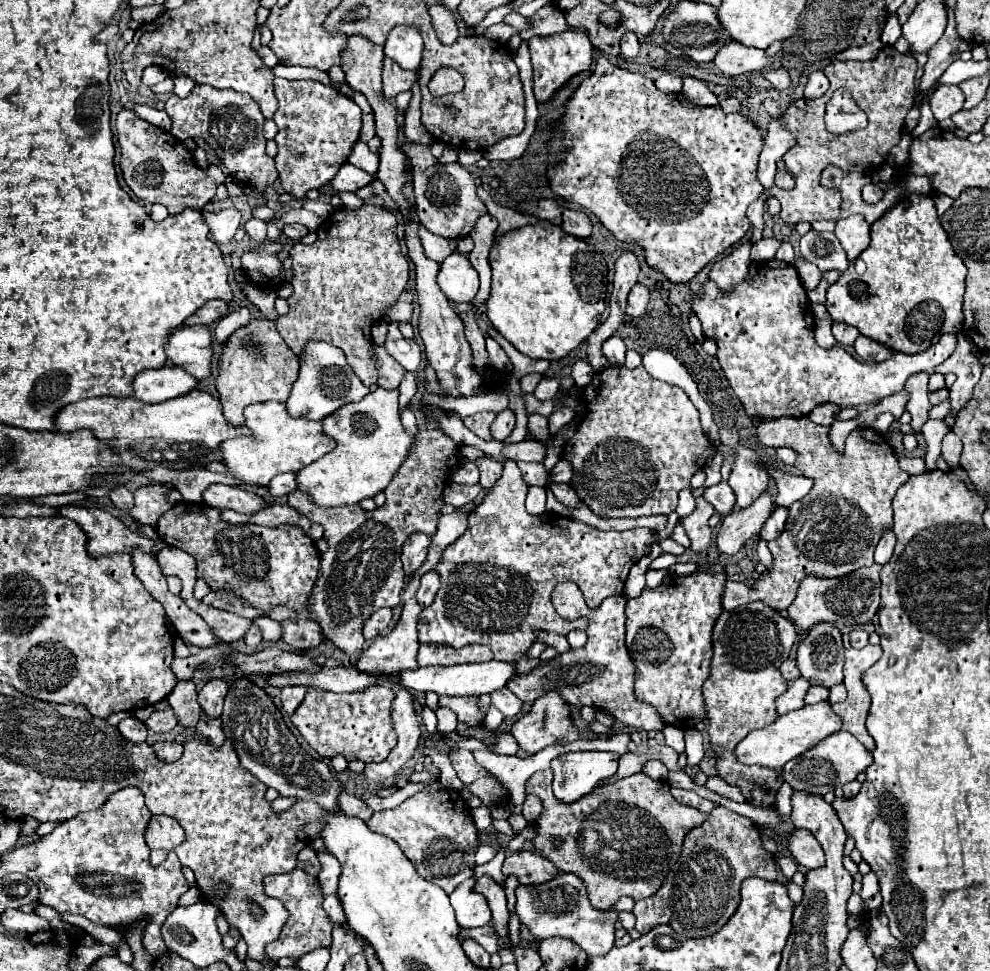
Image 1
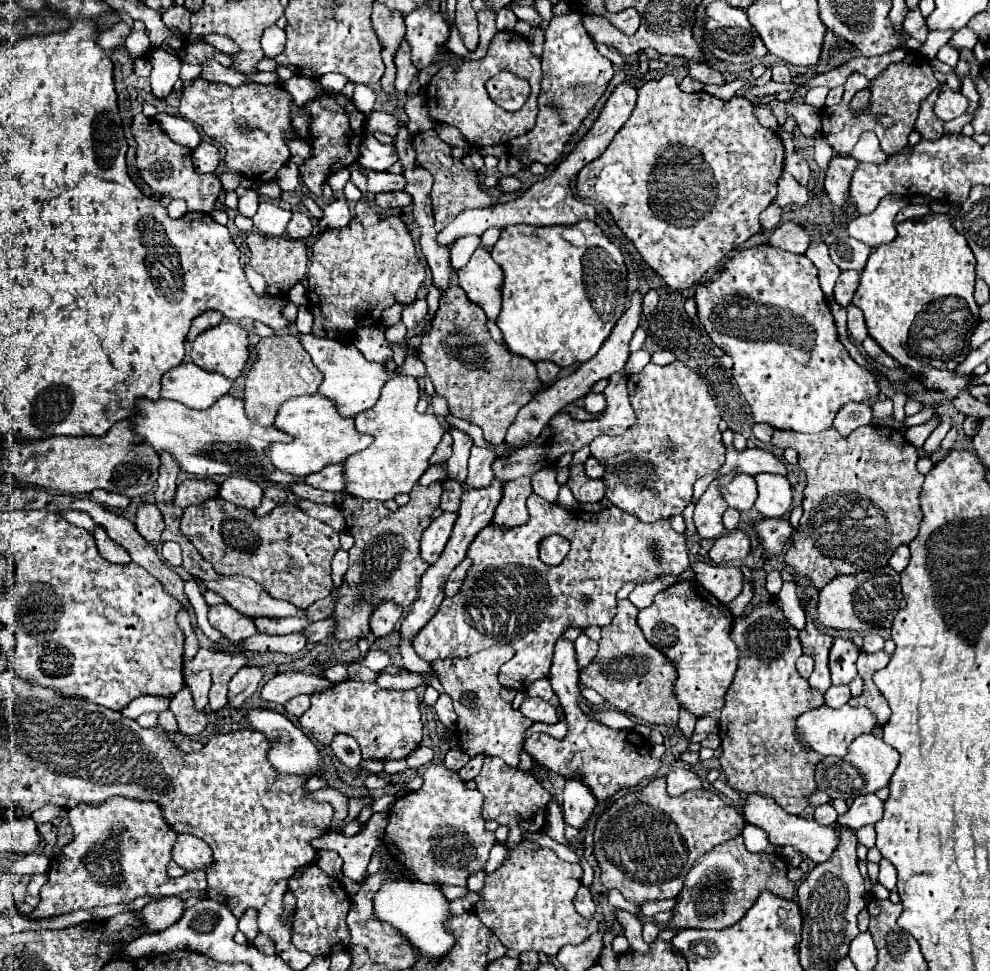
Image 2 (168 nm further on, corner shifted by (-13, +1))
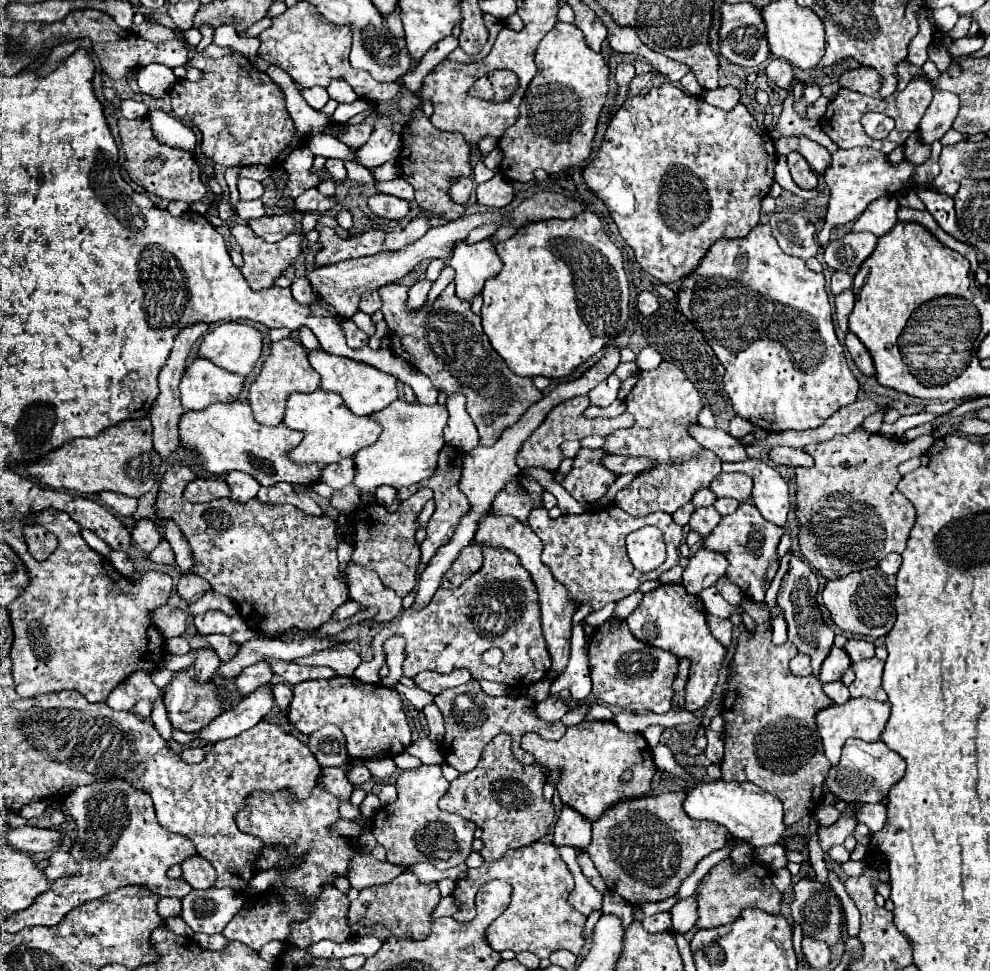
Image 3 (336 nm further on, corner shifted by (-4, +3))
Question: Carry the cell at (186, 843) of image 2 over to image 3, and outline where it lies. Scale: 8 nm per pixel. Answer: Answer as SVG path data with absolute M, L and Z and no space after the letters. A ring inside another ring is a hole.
M191 857L191 859L183 861L181 867L183 867L183 877L187 879L187 883L193 889L209 889L209 887L213 887L213 883L217 879L215 869L203 857Z

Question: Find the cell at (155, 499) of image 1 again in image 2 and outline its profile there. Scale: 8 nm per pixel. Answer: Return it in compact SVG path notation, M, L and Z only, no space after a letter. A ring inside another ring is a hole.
M186 479L178 485L176 497L172 499L174 505L178 507L188 507L206 499L212 499L218 495L218 485L210 479Z

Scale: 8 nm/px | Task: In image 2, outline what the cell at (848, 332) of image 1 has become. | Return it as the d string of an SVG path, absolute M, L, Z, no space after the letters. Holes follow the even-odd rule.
M848 305L846 311L848 311L848 333L850 333L850 337L854 341L862 343L868 337L868 329L866 329L866 323L864 323L864 315L854 305Z

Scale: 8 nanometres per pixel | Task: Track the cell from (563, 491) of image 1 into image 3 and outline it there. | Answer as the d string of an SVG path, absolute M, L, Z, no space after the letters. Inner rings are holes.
M581 449L579 455L573 459L573 469L565 477L563 487L567 493L577 499L579 503L595 503L599 501L609 485L619 477L613 475L613 471L605 471L601 467L601 455L605 455L603 449Z

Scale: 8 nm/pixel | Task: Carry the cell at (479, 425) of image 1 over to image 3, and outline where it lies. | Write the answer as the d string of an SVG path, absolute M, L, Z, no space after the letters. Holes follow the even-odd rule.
M393 283L381 287L379 293L383 297L381 311L389 325L391 351L425 373L435 389L447 395L463 393L467 397L467 413L479 431L481 445L493 445L505 429L517 423L521 415L543 397L529 377L515 375L491 347L483 333L481 317L471 311L471 303L455 297L453 283L445 287L435 303L423 305L417 311L409 311L407 307L407 285Z

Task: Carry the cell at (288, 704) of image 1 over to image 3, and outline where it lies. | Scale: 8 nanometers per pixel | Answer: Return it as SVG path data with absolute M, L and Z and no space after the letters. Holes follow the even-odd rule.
M273 685L273 699L275 699L275 705L285 711L289 705L291 705L291 699L293 699L293 691L289 685Z

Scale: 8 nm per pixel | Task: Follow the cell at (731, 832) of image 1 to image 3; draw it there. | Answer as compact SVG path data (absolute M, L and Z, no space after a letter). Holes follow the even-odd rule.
M725 859L721 863L717 863L699 883L697 887L697 903L699 903L699 921L697 927L717 927L717 925L727 925L733 923L739 913L747 907L755 907L761 909L769 915L777 915L779 913L779 903L781 903L781 891L777 891L777 887L771 883L771 871L761 865L761 863L753 863L747 869L735 871L731 865L731 859Z

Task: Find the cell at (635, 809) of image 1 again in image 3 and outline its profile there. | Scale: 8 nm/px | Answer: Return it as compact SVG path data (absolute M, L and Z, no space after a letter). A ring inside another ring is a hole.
M665 793L657 797L641 797L641 799L629 799L613 805L601 819L593 823L593 841L587 849L591 861L595 863L595 869L603 877L609 891L621 895L627 903L633 907L641 907L645 903L657 903L673 897L681 883L695 871L697 863L705 859L709 853L723 849L727 845L725 827L711 823L711 821L693 821L683 811L685 793Z

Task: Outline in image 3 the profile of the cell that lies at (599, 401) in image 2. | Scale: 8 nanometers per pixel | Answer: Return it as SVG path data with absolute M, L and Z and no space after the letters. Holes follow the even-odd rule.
M609 375L589 393L589 399L597 407L609 407L617 399L619 387L621 387L621 379L617 375Z

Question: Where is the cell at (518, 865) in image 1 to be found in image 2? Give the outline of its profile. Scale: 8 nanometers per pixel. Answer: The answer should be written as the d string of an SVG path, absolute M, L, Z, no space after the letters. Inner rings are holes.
M516 847L500 869L486 877L482 901L472 911L494 931L506 949L542 951L556 955L564 945L580 945L588 935L598 931L596 919L582 919L572 901L582 883L582 867L556 857L552 849Z

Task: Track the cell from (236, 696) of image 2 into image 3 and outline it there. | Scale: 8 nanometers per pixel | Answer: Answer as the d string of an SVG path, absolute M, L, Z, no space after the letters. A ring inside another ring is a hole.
M261 661L261 663L255 663L255 665L245 667L241 671L241 675L235 679L235 685L237 685L237 691L241 695L249 695L257 687L261 687L265 683L271 683L271 677L273 677L273 671L271 671L269 663L267 661Z

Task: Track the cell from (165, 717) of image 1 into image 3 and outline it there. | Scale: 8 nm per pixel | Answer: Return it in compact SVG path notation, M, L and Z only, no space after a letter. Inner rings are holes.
M187 667L179 673L173 675L173 679L167 683L167 687L163 689L163 705L167 709L167 717L173 725L173 729L179 731L187 731L187 733L195 733L201 727L205 727L209 721L213 721L215 717L219 717L225 711L225 693L211 681L211 683L197 683L197 675L193 667Z

